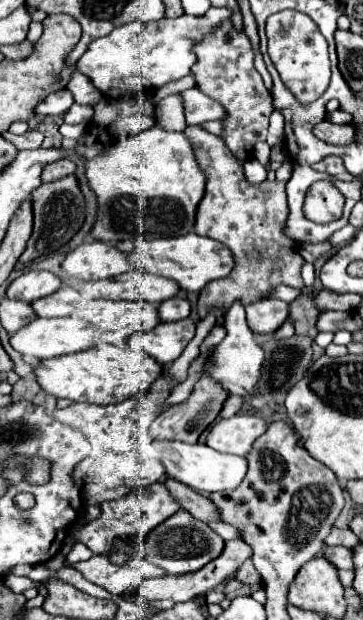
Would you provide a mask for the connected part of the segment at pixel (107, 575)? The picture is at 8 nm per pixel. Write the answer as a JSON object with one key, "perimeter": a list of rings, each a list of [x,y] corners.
{"perimeter":[[[91,557],[89,561],[81,561],[73,565],[77,571],[83,573],[83,577],[103,589],[109,589],[111,593],[123,593],[131,587],[137,587],[147,577],[161,577],[165,571],[161,567],[155,567],[147,561],[129,561],[127,565],[115,565],[109,561],[109,557]]]}

